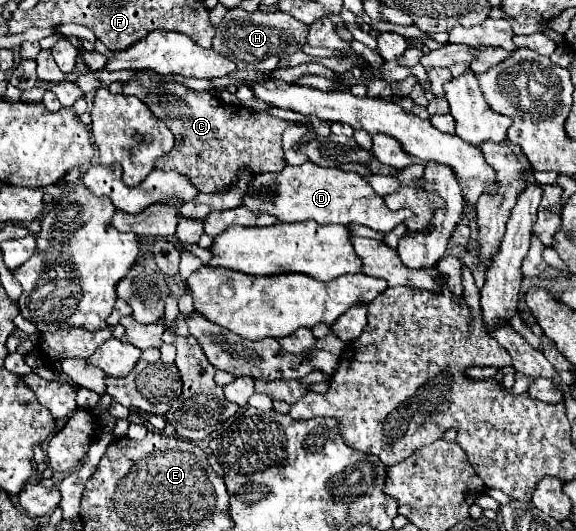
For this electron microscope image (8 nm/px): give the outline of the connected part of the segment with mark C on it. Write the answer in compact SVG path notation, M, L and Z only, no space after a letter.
M151 69L137 71L135 77L123 81L123 95L141 99L175 135L175 147L165 157L157 159L157 169L179 171L189 177L193 185L199 185L201 193L229 189L237 179L239 169L249 169L253 173L279 173L287 167L281 137L289 121L277 119L269 113L251 111L243 105L229 109L229 103L223 103L209 91L193 91L179 81L165 81Z

